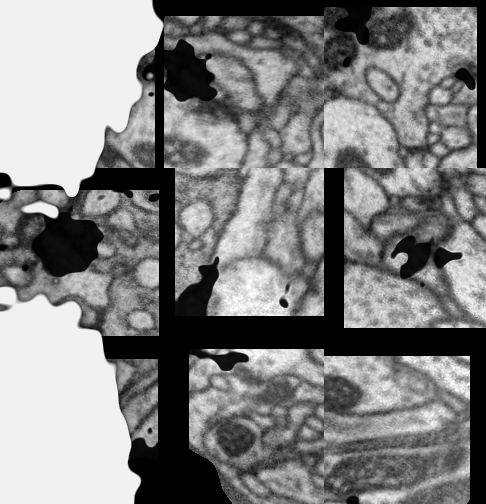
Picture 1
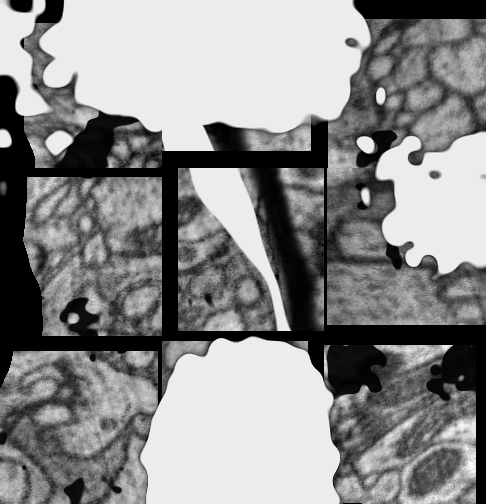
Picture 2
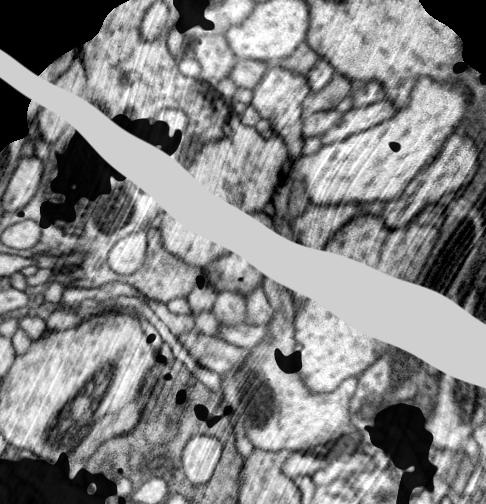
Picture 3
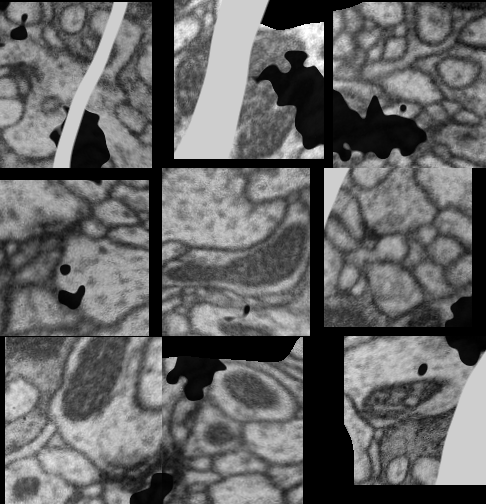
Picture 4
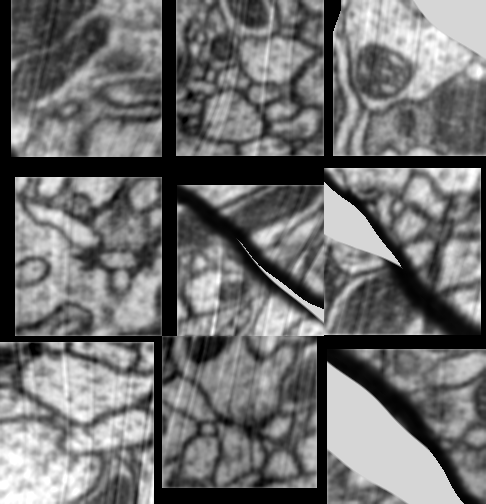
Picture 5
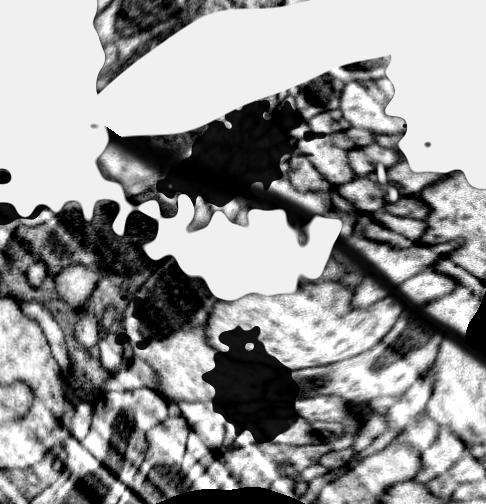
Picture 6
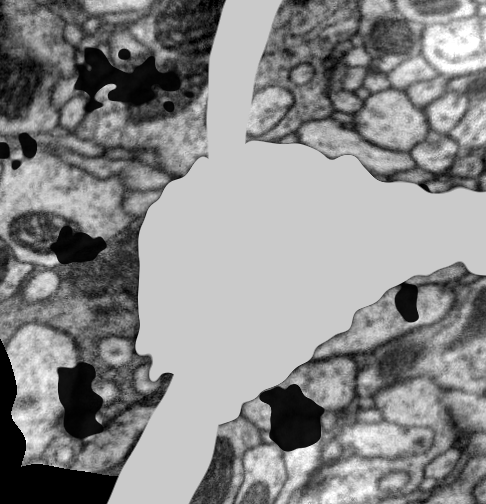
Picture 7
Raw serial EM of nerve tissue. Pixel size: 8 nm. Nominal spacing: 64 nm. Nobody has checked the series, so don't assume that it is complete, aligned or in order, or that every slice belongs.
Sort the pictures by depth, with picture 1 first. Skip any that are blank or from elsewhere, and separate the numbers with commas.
1, 2, 3, 4, 5, 6, 7

